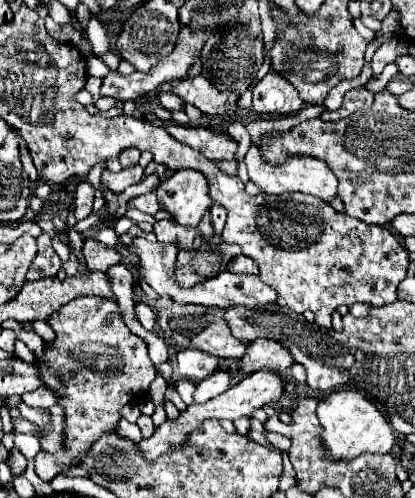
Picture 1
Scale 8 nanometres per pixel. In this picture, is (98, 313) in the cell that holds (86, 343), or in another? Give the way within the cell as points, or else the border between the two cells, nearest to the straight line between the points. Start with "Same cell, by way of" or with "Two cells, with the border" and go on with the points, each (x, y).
Same cell, by way of (86, 327)

